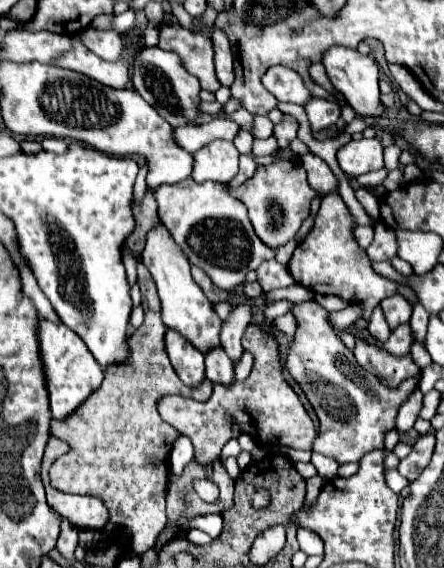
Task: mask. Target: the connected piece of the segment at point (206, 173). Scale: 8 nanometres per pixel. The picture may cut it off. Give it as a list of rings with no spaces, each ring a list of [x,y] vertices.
[[[212,141],[194,153],[194,173],[196,183],[218,181],[228,185],[238,173],[238,157],[232,141]]]

